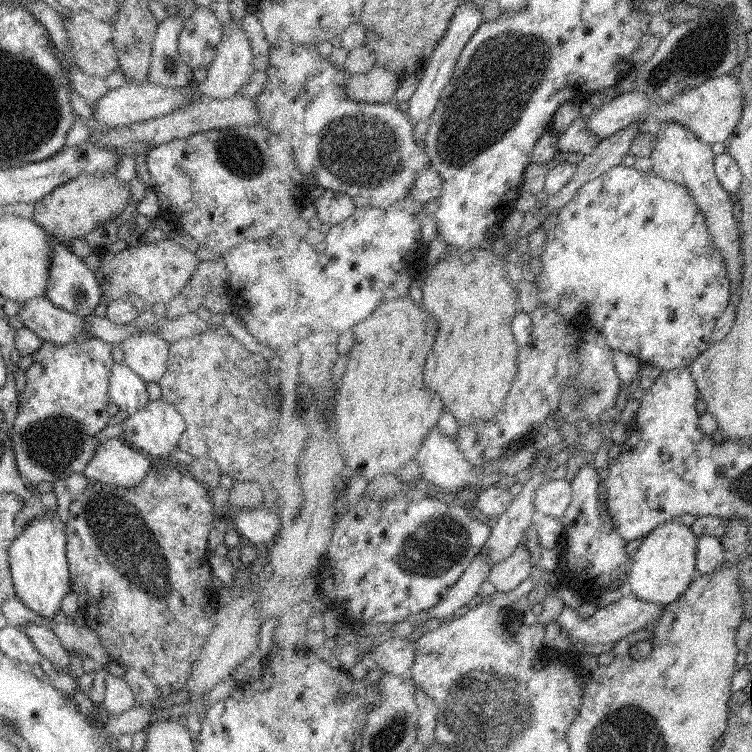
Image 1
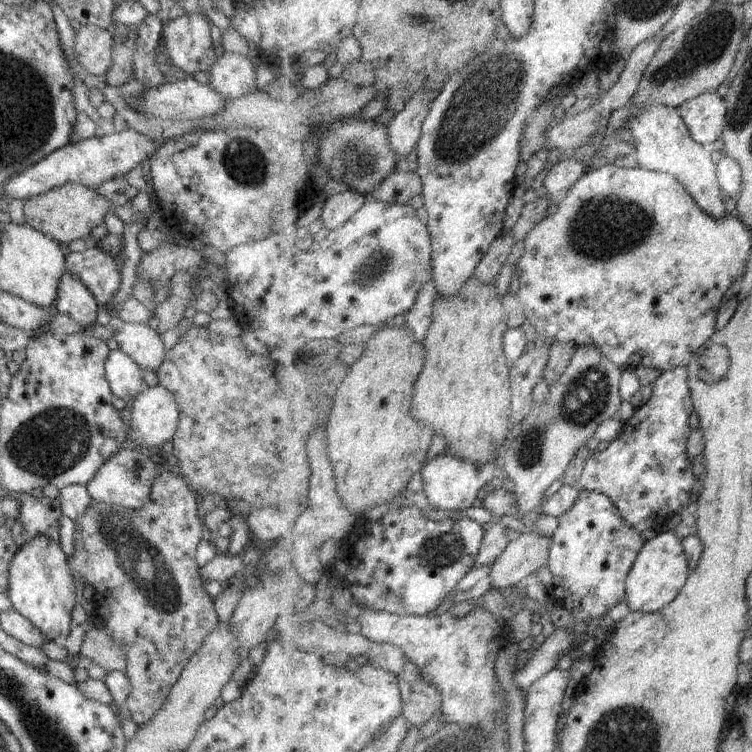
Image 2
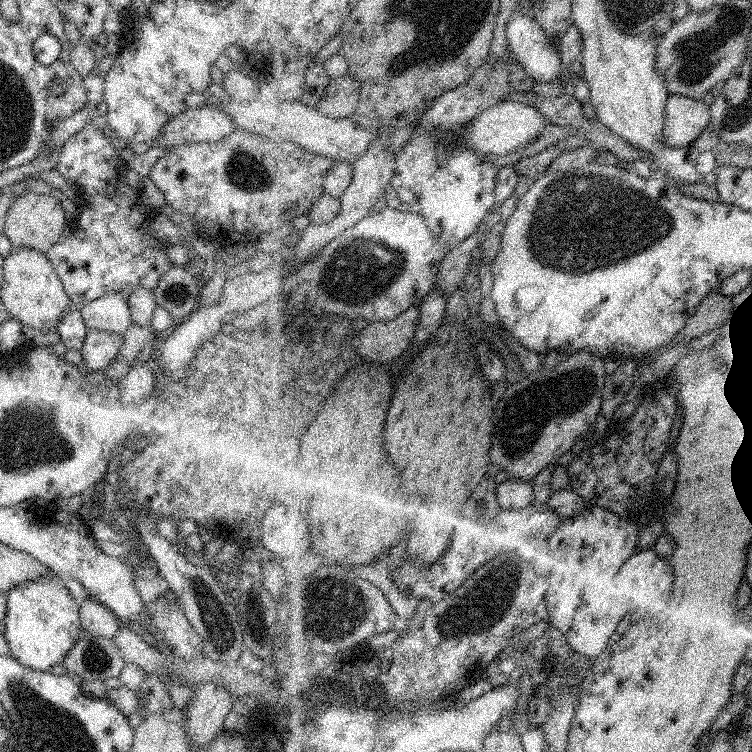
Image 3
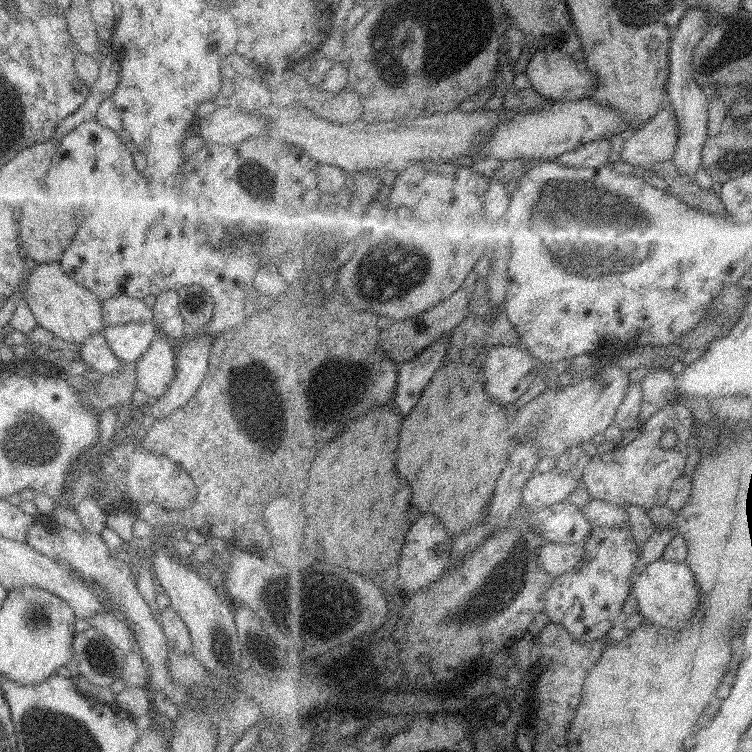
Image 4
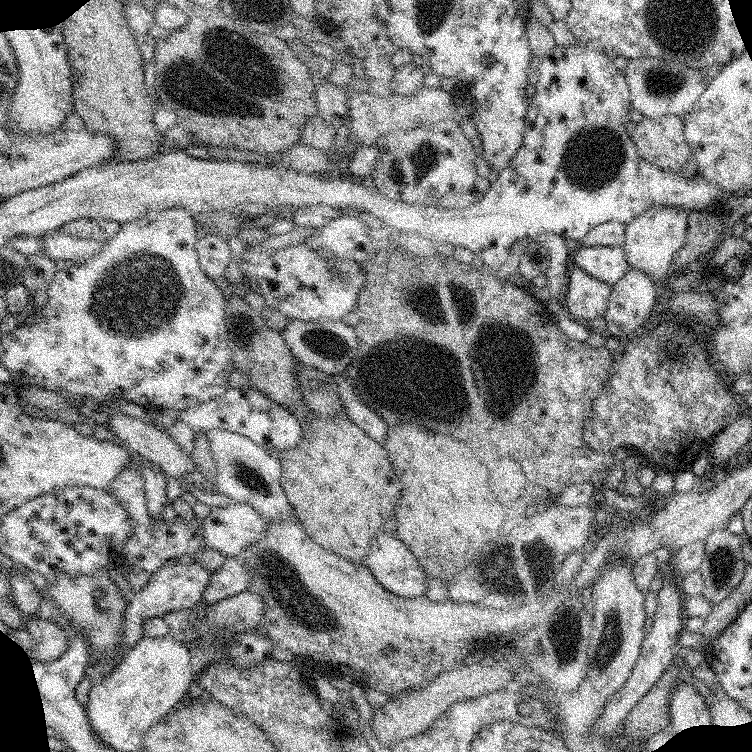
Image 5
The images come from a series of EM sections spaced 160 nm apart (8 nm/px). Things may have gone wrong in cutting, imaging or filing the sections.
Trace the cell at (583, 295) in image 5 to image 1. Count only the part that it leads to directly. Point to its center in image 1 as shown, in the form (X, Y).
(156, 429)

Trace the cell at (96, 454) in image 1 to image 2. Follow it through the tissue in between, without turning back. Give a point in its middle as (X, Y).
(126, 479)

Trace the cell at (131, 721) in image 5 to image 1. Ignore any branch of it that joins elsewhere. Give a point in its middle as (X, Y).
(665, 566)

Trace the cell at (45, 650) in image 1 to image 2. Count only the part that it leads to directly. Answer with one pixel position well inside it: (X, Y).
(13, 624)

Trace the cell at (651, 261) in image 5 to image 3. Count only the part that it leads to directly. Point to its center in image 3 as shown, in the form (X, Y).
(31, 292)

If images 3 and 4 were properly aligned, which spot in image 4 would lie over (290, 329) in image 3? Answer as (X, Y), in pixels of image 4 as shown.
(307, 332)

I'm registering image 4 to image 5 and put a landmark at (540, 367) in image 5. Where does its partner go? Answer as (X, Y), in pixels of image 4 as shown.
(223, 414)

